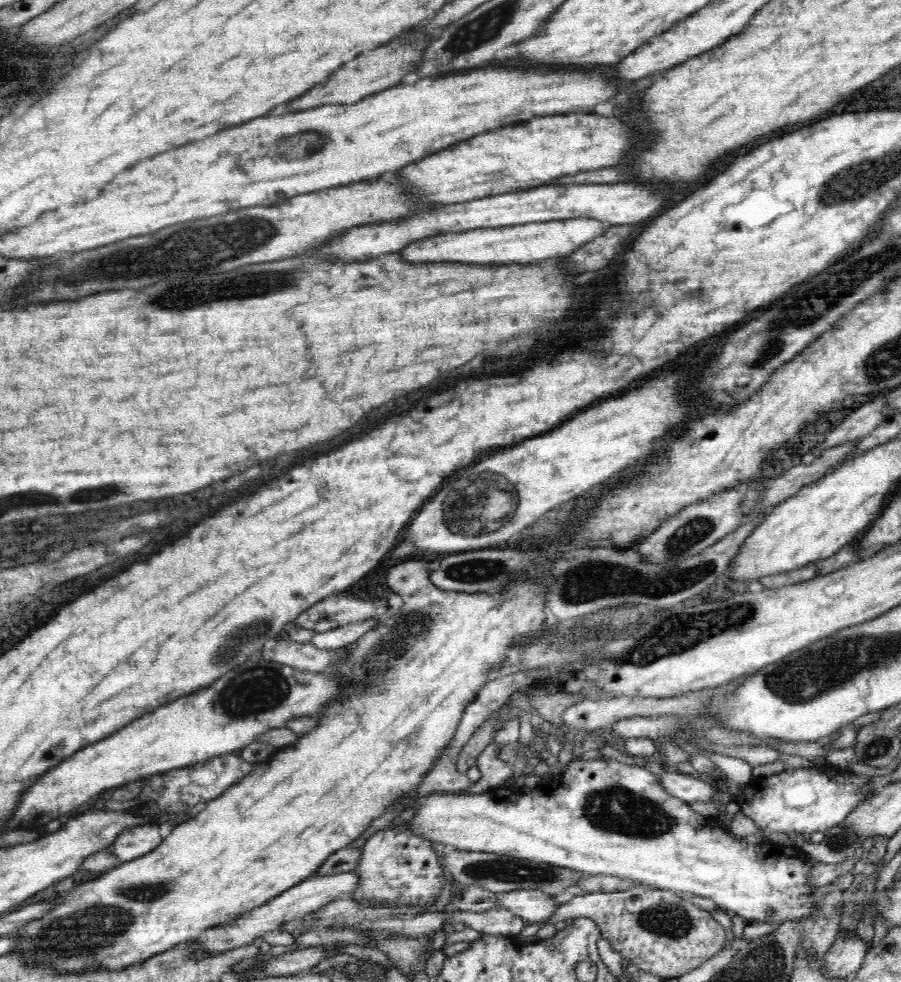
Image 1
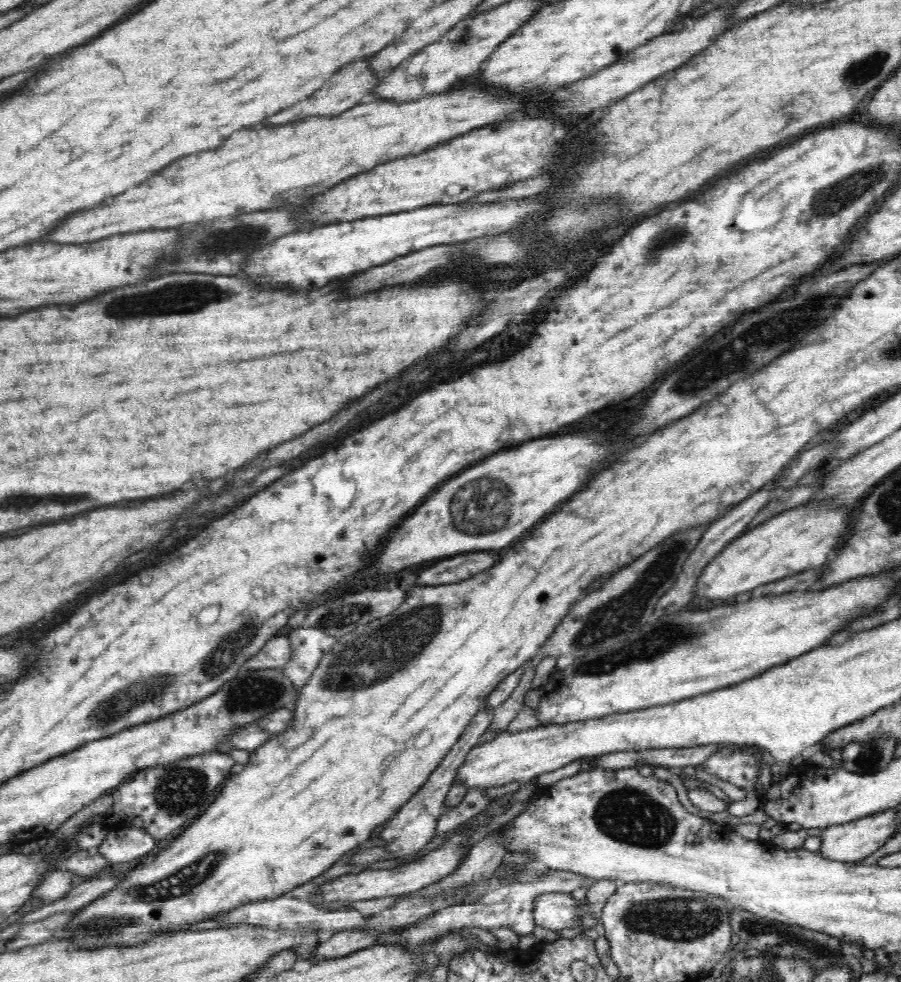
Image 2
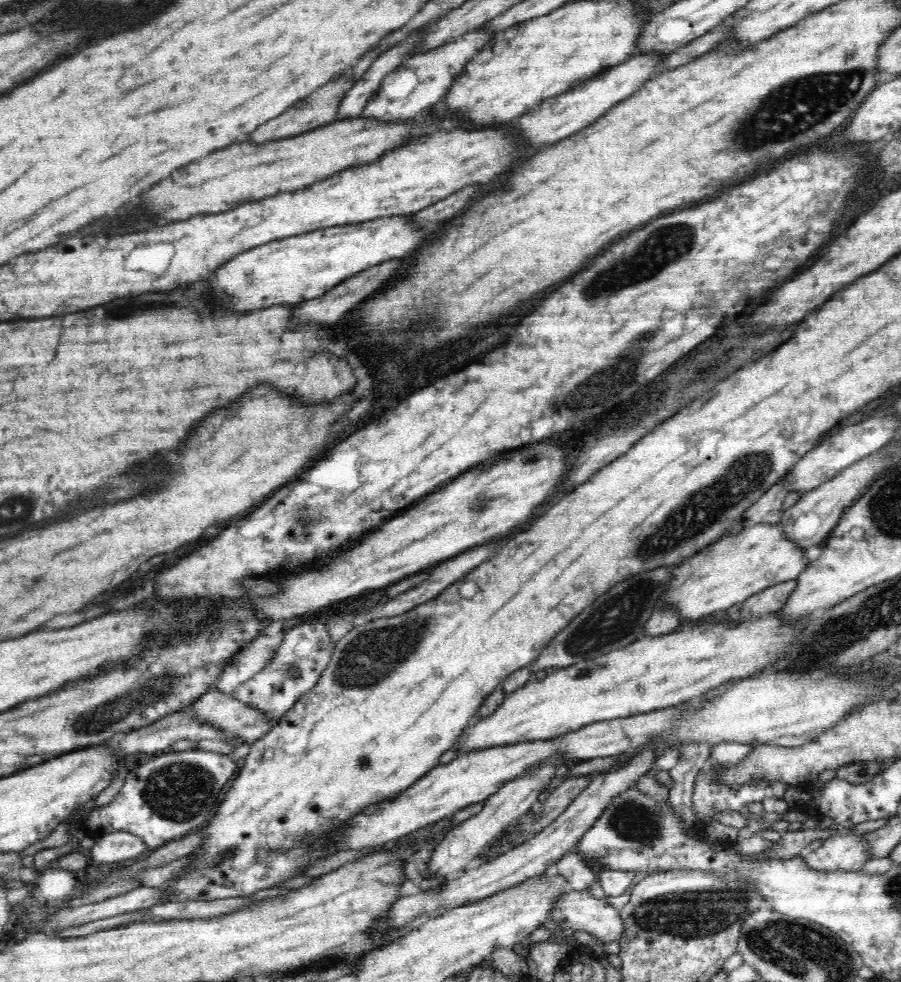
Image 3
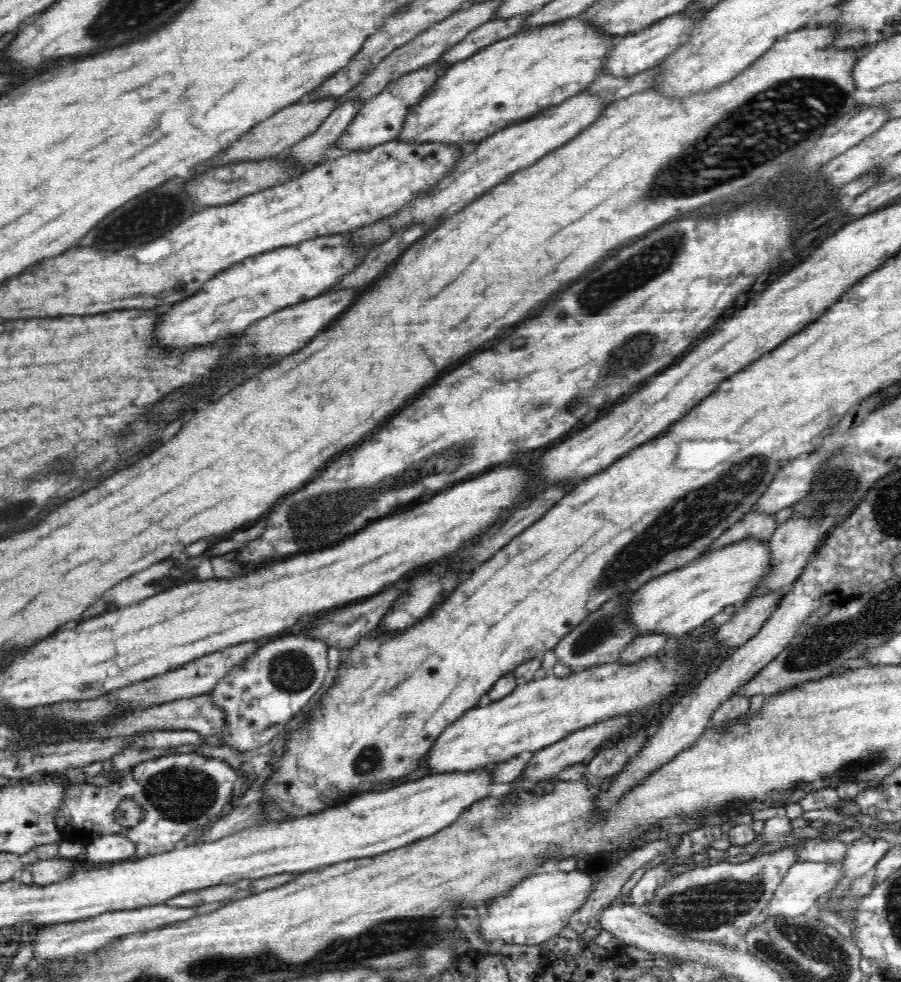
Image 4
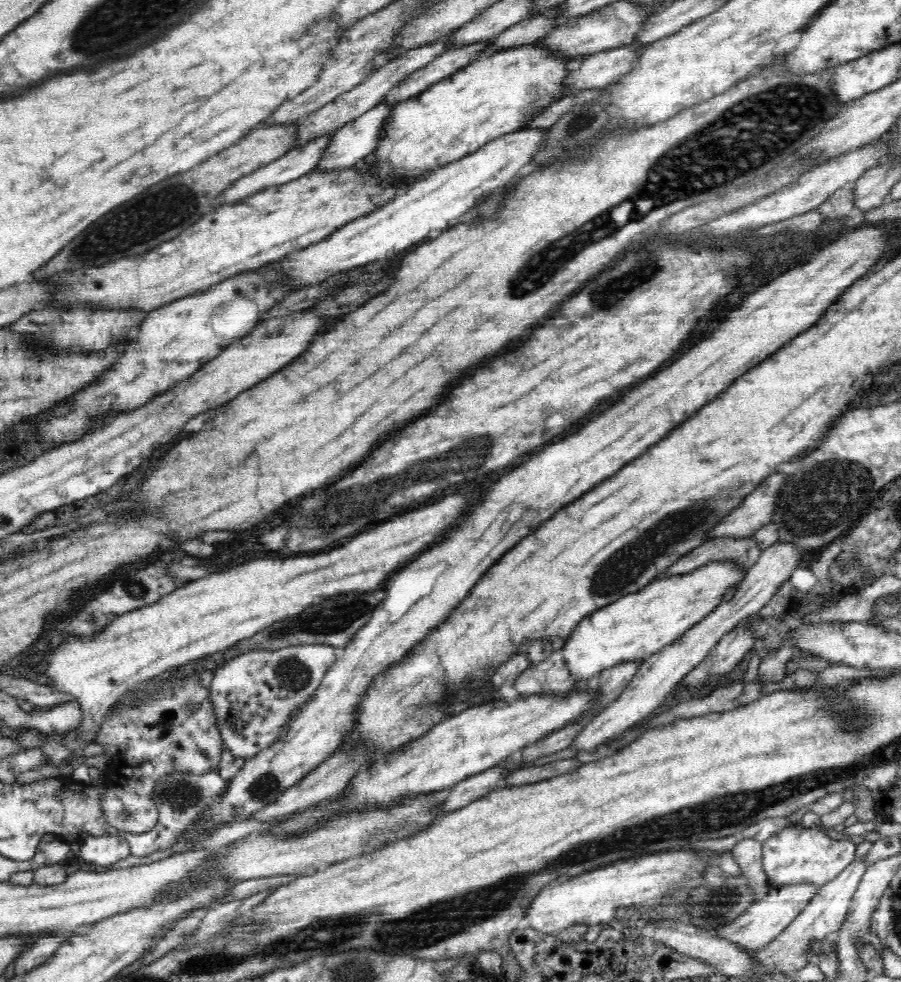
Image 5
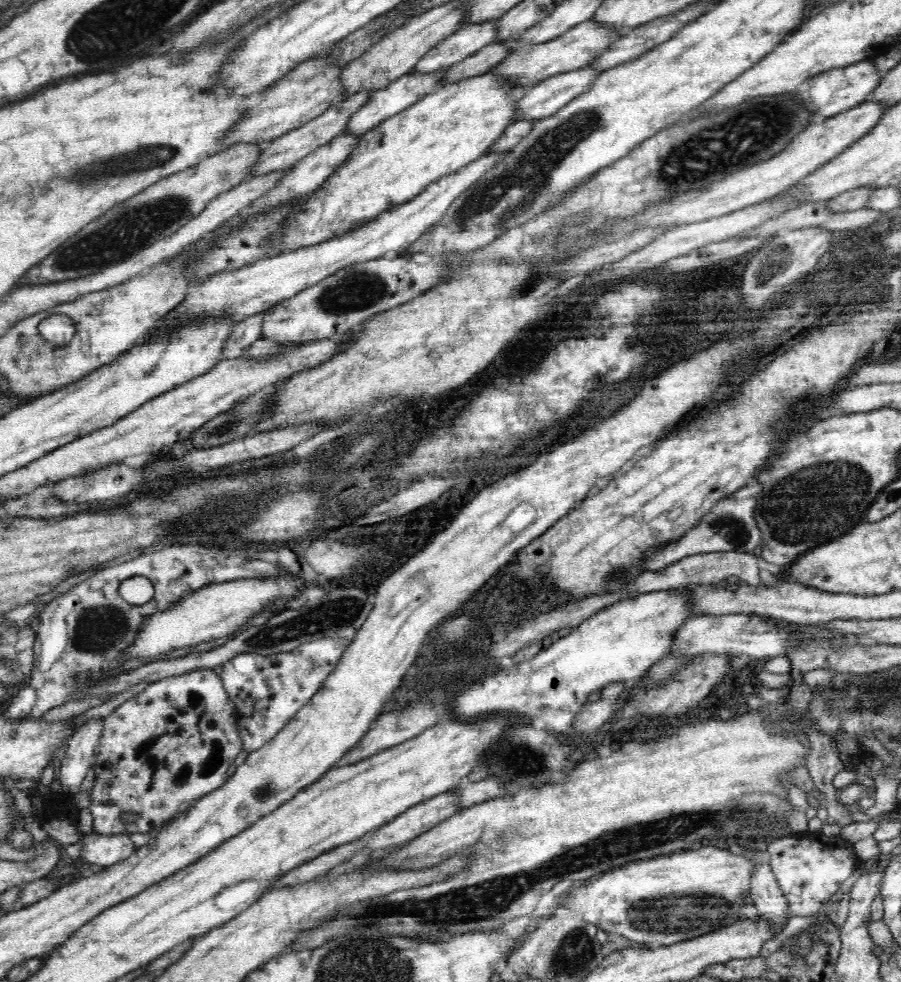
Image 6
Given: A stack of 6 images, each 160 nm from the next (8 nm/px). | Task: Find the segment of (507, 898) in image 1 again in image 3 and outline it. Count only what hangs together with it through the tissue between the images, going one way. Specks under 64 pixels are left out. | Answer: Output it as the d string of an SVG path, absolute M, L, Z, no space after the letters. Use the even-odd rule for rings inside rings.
M588 890L571 891L564 893L556 899L552 916L550 916L550 926L562 931L573 932L584 930L593 934L598 940L605 942L616 942L625 931L624 922L620 919L620 911L616 911L610 904L602 898L595 898Z

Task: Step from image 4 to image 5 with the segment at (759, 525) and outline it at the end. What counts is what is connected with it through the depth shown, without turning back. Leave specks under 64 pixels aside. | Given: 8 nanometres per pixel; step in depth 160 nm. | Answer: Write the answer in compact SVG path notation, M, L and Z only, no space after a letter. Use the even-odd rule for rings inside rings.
M754 535L708 539L692 552L688 552L686 556L682 556L666 572L662 572L660 577L686 574L712 561L734 561L746 571L758 562L762 551Z

